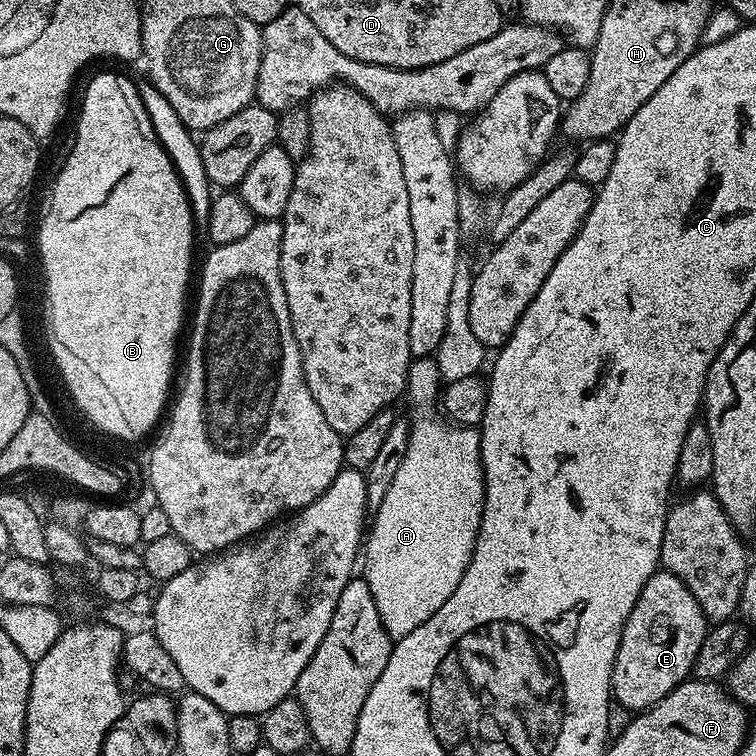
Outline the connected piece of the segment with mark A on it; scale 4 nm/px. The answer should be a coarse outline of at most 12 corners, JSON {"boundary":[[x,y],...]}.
{"boundary":[[420,416],[362,548],[393,641],[476,549],[476,428]]}

